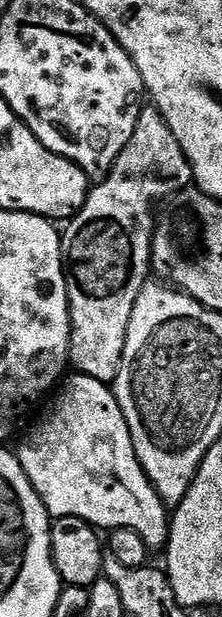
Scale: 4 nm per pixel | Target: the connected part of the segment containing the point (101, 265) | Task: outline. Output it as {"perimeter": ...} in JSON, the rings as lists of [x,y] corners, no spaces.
{"perimeter":[[[155,106],[142,107],[131,142],[127,142],[109,175],[90,187],[84,208],[63,228],[61,250],[69,299],[69,362],[80,375],[108,385],[116,381],[123,362],[127,326],[131,322],[133,307],[151,276],[155,227],[153,203],[161,199],[164,201],[193,183],[193,167],[187,154],[183,154],[183,146],[179,146],[179,138],[171,134],[171,126],[167,126],[161,111]]]}

